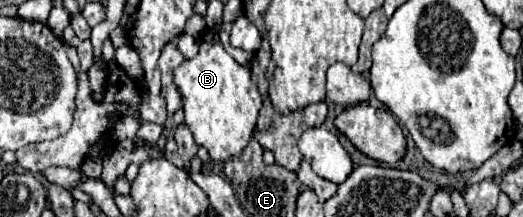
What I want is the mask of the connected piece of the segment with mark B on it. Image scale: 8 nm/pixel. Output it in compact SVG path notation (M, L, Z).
M207 31L201 41L199 55L183 61L175 69L175 83L179 87L185 111L185 123L191 129L195 143L209 151L215 161L237 157L251 139L257 113L261 109L261 95L247 67L241 67L221 45L217 31Z

